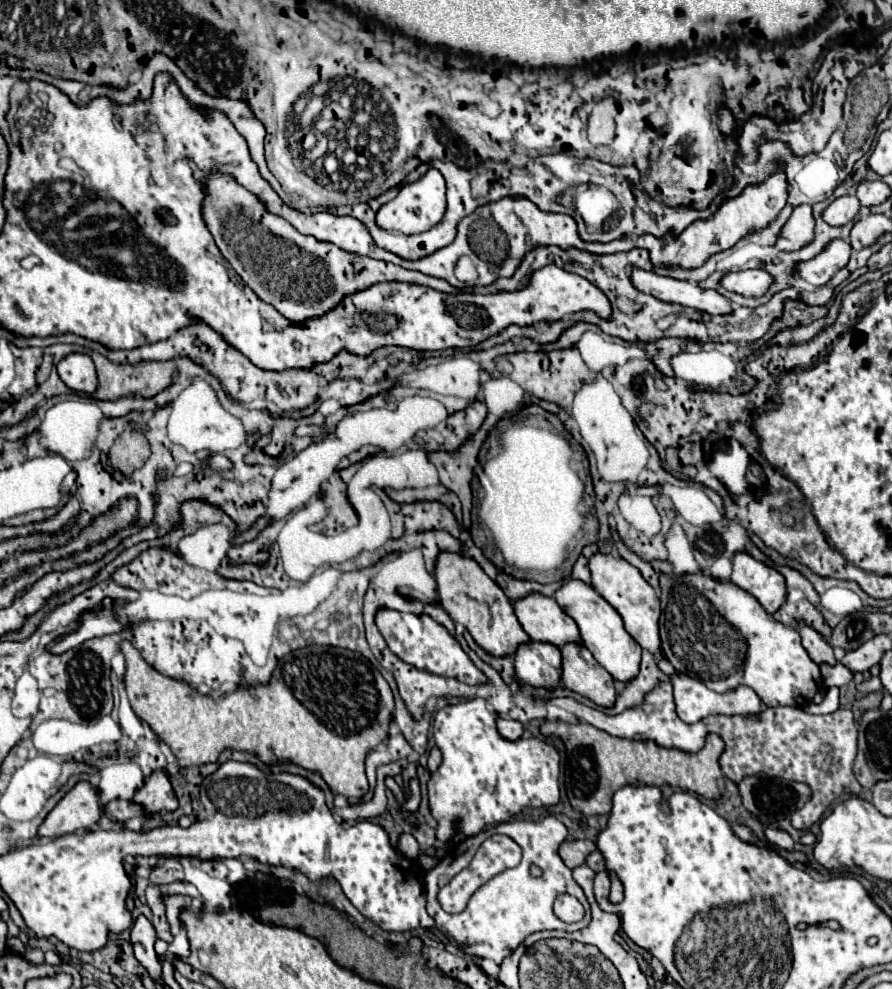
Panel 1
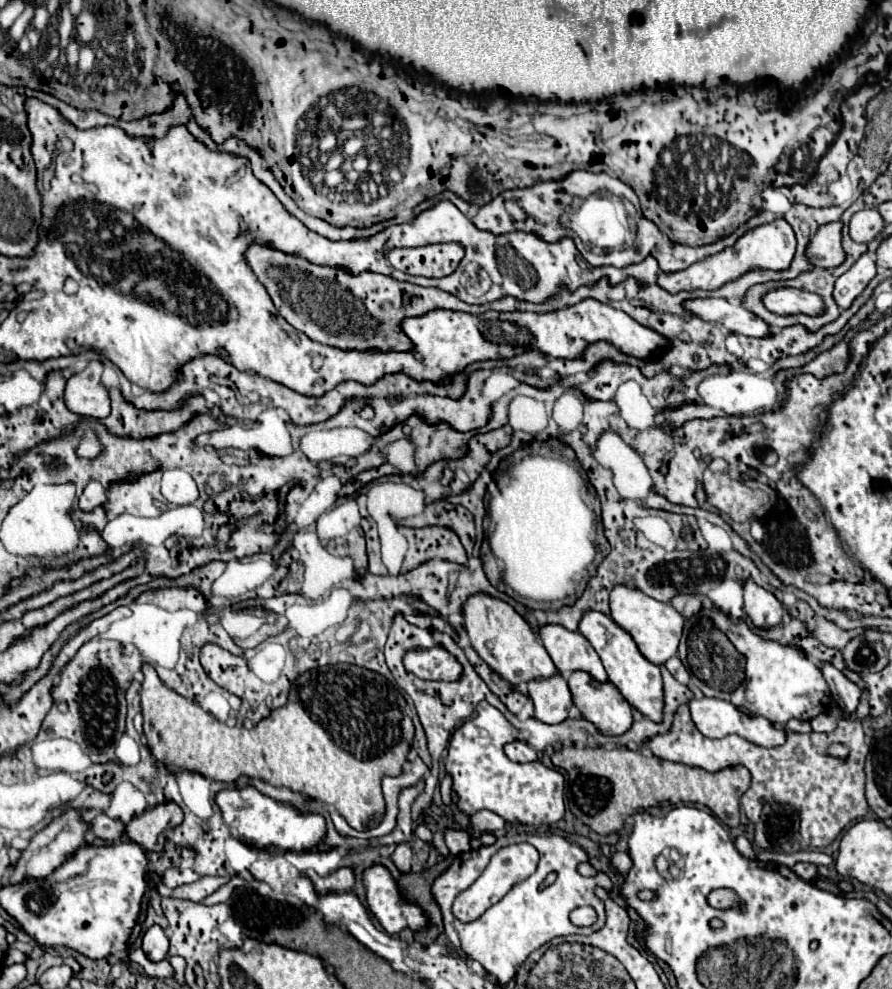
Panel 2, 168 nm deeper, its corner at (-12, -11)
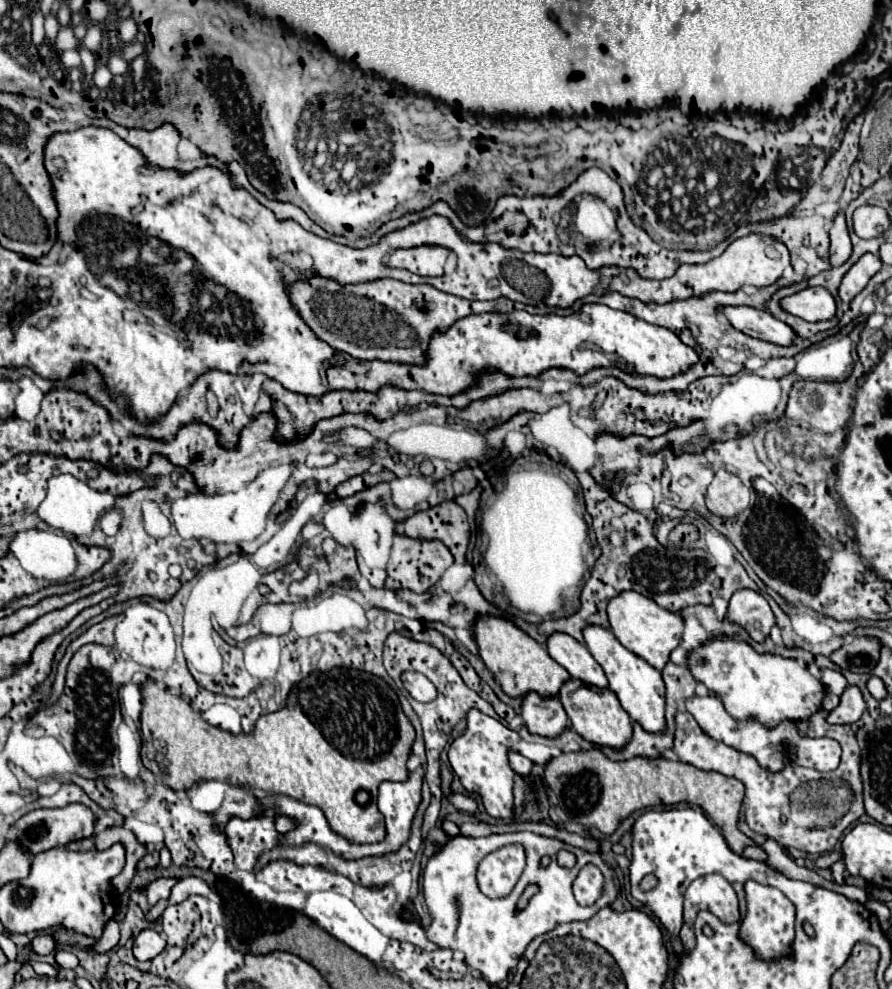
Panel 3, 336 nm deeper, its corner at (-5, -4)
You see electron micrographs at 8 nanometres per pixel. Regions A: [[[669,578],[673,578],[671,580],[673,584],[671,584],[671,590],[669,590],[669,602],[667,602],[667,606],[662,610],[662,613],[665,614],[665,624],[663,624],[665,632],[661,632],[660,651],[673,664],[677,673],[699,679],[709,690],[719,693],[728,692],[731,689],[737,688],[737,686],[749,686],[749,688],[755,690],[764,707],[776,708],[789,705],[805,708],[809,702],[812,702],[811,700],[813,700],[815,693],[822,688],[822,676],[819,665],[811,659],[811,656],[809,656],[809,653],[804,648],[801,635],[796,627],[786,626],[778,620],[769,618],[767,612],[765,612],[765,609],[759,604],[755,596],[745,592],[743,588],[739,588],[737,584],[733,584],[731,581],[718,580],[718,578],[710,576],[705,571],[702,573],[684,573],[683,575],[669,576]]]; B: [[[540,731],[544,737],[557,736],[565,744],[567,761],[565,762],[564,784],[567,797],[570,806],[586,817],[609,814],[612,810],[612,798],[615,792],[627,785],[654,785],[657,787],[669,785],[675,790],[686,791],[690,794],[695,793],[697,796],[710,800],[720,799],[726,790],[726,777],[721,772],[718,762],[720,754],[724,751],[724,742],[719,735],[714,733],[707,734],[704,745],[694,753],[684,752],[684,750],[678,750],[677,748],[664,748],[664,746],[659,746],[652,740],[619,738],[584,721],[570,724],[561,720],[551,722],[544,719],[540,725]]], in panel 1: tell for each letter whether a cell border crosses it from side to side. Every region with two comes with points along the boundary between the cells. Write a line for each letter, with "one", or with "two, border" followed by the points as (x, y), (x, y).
A: one
B: one

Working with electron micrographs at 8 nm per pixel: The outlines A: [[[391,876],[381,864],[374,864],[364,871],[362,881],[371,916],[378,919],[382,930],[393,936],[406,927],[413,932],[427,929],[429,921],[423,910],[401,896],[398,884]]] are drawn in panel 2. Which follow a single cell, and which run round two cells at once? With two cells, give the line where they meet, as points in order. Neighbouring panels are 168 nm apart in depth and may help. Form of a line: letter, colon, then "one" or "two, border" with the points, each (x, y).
A: one

